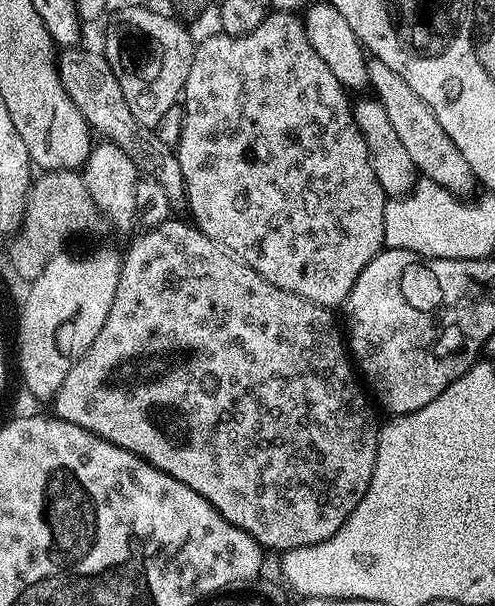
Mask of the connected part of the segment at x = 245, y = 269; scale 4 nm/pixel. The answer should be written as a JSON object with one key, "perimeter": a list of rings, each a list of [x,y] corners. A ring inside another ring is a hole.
{"perimeter":[[[169,217],[163,220],[162,223],[153,224],[149,229],[146,229],[143,235],[136,236],[131,241],[130,248],[124,251],[120,277],[116,281],[116,291],[112,297],[112,307],[108,309],[108,317],[104,321],[100,333],[96,333],[96,341],[92,341],[90,348],[75,361],[68,373],[68,377],[64,377],[64,385],[60,385],[60,389],[54,394],[52,400],[52,406],[54,406],[52,407],[53,414],[64,421],[72,421],[76,425],[96,433],[102,439],[112,441],[116,445],[136,453],[142,459],[148,460],[156,469],[176,477],[176,481],[184,481],[184,485],[188,485],[188,489],[196,489],[196,493],[200,493],[200,497],[207,499],[220,513],[220,517],[224,517],[232,525],[244,529],[244,533],[248,533],[253,537],[267,552],[275,551],[275,553],[281,553],[283,551],[291,551],[297,547],[303,547],[304,545],[316,545],[320,541],[332,537],[332,533],[336,533],[336,529],[340,529],[340,525],[344,525],[344,521],[350,516],[352,509],[356,509],[356,505],[360,505],[360,501],[372,481],[372,469],[376,465],[378,428],[380,426],[380,419],[374,416],[375,404],[368,398],[367,392],[364,390],[363,384],[356,374],[356,367],[352,362],[347,340],[344,338],[343,328],[340,326],[339,320],[338,323],[334,320],[335,312],[331,308],[321,307],[318,303],[308,301],[296,293],[285,291],[276,285],[272,285],[263,275],[256,273],[256,269],[249,267],[239,255],[234,255],[232,252],[227,251],[226,248],[221,247],[216,241],[212,241],[212,237],[208,237],[202,230],[194,226],[193,222],[187,221],[185,218],[183,219]]]}

